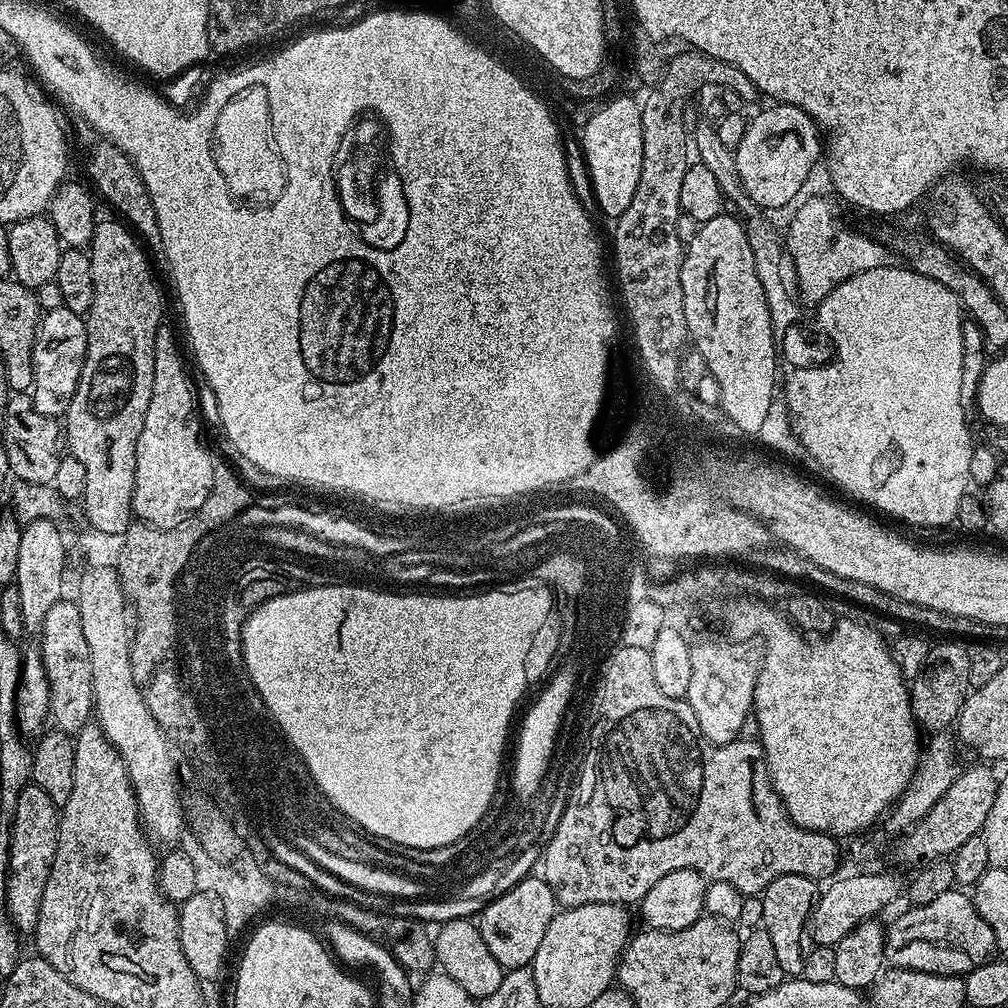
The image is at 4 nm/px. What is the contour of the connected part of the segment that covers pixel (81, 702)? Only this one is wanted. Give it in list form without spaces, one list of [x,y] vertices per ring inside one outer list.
[[[62,598],[50,608],[49,613],[38,629],[38,647],[40,660],[46,666],[46,678],[50,682],[50,720],[59,731],[69,734],[81,732],[94,716],[92,691],[94,690],[94,670],[90,666],[90,646],[86,646],[86,637],[82,631],[82,614],[79,603]]]

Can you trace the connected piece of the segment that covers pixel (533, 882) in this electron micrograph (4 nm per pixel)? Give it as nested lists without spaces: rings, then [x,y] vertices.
[[[529,875],[528,879],[518,882],[518,886],[484,907],[478,917],[482,942],[486,942],[490,954],[494,954],[506,970],[527,969],[534,954],[538,954],[538,946],[546,935],[546,926],[550,926],[557,911],[556,896],[548,883],[539,875]]]

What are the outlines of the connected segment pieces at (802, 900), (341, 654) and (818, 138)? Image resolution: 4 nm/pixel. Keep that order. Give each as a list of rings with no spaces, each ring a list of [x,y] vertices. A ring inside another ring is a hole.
[[[782,874],[782,878],[774,878],[774,882],[770,882],[770,886],[766,886],[761,895],[762,926],[766,934],[770,934],[778,963],[781,964],[785,977],[796,978],[803,973],[806,933],[809,931],[812,911],[820,900],[821,891],[821,885],[817,881],[802,878],[802,874]]]
[[[357,584],[340,585],[322,585],[320,587],[305,586],[300,591],[290,591],[283,596],[270,598],[264,604],[259,604],[250,615],[248,621],[244,623],[244,666],[248,673],[248,678],[258,690],[258,694],[264,700],[264,707],[267,708],[269,716],[272,717],[277,729],[282,733],[283,739],[299,754],[316,783],[320,792],[323,793],[323,799],[327,801],[332,808],[336,807],[338,811],[345,812],[356,824],[361,824],[368,832],[377,832],[384,840],[389,840],[389,845],[401,844],[406,847],[442,847],[447,844],[455,844],[457,840],[466,836],[480,820],[493,807],[492,795],[496,792],[496,784],[500,784],[502,777],[496,772],[496,756],[500,756],[500,741],[502,739],[501,726],[504,721],[506,710],[510,710],[510,698],[518,694],[520,687],[524,686],[524,651],[526,651],[526,638],[532,636],[534,622],[542,619],[542,613],[548,612],[548,598],[554,594],[551,587],[529,590],[527,592],[513,592],[509,596],[505,592],[496,592],[491,590],[487,596],[480,598],[476,594],[456,594],[460,596],[399,596],[396,592],[379,592],[381,590],[376,586],[361,586]]]
[[[793,104],[771,105],[773,108],[764,108],[756,117],[748,120],[748,133],[734,150],[737,160],[739,177],[745,186],[746,194],[765,210],[784,208],[804,188],[808,175],[816,168],[816,163],[822,160],[822,133],[818,125],[798,106]]]

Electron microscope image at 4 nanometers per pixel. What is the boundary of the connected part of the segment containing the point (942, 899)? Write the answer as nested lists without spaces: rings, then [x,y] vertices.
[[[967,891],[944,892],[934,901],[908,910],[886,928],[884,958],[893,969],[909,968],[934,975],[963,977],[993,959],[997,951],[994,930],[976,912],[973,897]]]

